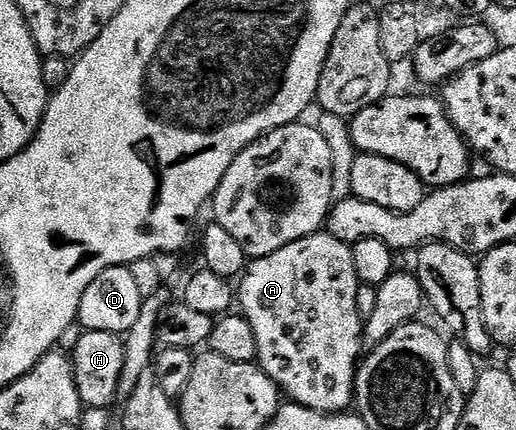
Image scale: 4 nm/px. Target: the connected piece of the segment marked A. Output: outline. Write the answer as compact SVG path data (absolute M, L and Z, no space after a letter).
M318 231L310 235L310 237L299 239L295 243L287 243L287 247L279 247L279 251L271 251L271 255L252 258L246 264L245 271L239 278L239 284L241 284L241 289L239 285L239 313L240 316L247 319L247 323L251 323L251 331L255 331L256 364L261 366L261 370L280 387L282 394L292 404L302 405L311 411L319 413L346 412L355 401L357 370L363 357L363 349L361 353L361 345L363 346L363 318L359 315L359 307L357 306L357 287L359 282L355 275L355 259L353 258L352 248L339 239L332 237L329 232Z

